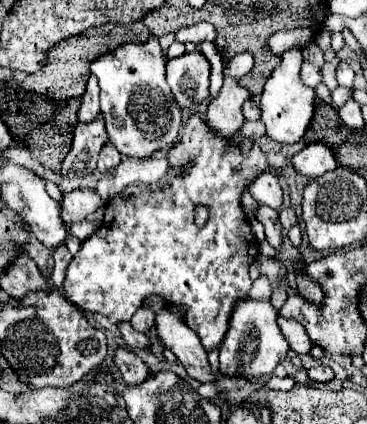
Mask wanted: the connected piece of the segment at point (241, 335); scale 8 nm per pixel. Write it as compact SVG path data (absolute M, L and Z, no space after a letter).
M240 301L230 317L228 333L220 345L220 373L228 377L260 377L270 375L274 367L288 357L288 343L276 325L278 311L270 303Z

